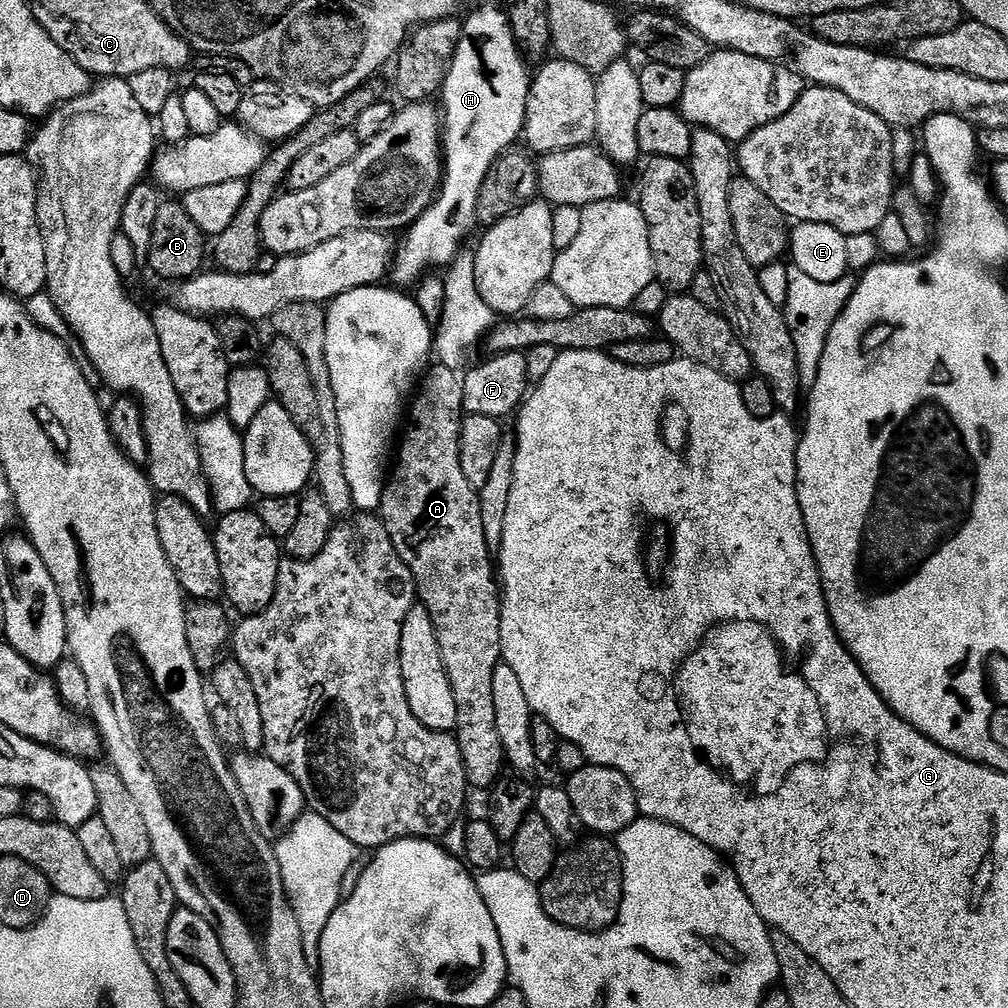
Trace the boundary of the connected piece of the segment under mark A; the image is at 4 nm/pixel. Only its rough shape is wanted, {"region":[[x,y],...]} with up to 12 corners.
{"region":[[464,372],[406,412],[378,515],[414,574],[469,785],[506,768],[502,588],[462,470]]}

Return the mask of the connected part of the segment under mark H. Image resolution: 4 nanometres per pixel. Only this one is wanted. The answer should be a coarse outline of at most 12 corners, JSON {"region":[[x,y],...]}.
{"region":[[474,13],[442,89],[444,178],[390,269],[404,290],[478,228],[534,80],[509,13]]}

